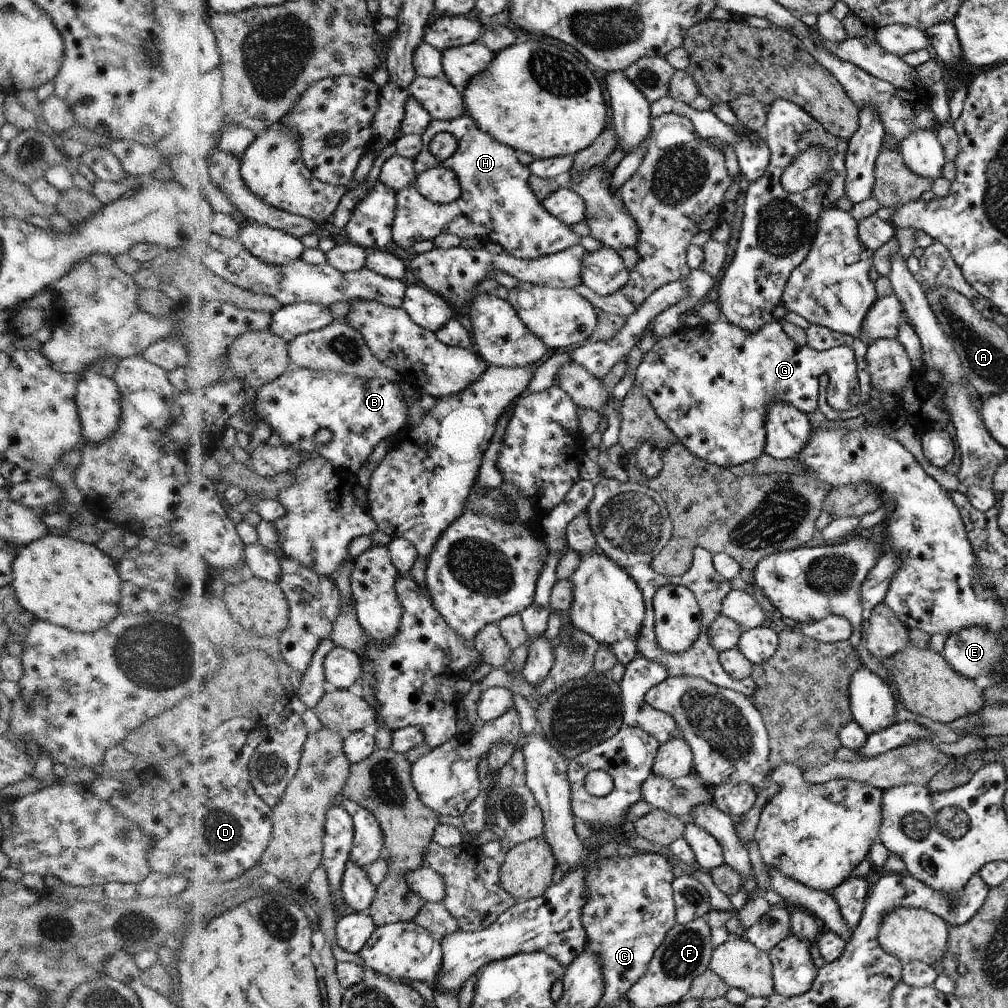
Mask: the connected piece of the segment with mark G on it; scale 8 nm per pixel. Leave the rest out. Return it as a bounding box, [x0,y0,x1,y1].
[634,318,861,468]

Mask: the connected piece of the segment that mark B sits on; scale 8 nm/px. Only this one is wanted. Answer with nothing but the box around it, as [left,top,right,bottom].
[253,366,410,474]

